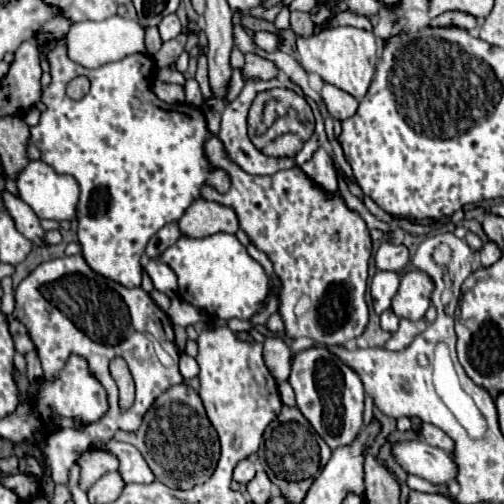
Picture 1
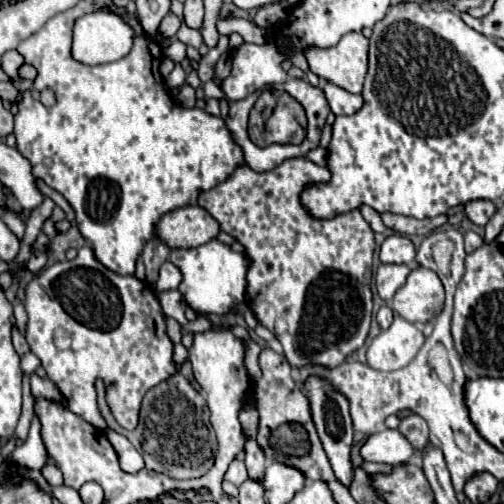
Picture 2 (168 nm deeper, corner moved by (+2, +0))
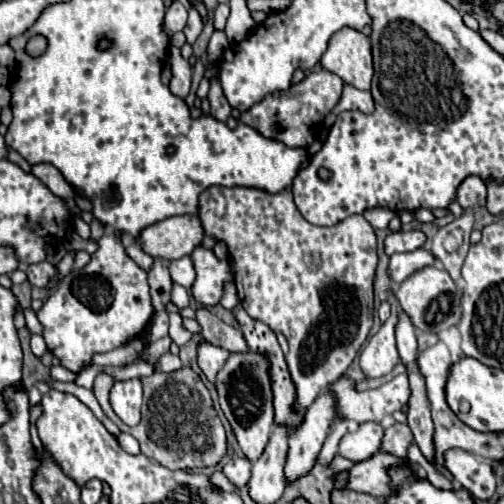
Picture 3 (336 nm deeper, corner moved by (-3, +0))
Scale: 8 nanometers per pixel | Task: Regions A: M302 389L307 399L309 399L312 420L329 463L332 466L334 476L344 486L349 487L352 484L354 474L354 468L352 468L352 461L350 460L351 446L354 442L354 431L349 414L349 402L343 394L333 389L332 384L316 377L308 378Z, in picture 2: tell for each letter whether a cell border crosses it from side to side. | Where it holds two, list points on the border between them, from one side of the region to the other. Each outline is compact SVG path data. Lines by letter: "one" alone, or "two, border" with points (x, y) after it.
A: one

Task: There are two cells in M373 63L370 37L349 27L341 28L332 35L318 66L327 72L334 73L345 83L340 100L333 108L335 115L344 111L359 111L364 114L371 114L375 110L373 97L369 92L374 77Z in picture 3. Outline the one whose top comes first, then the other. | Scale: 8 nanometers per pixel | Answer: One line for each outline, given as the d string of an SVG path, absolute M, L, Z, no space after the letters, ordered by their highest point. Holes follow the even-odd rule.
M345 27L332 35L318 66L358 90L369 91L374 77L373 63L370 37Z
M346 83L339 102L333 108L335 115L344 111L359 111L364 114L371 114L374 110L375 104L369 91L358 90L358 88Z

